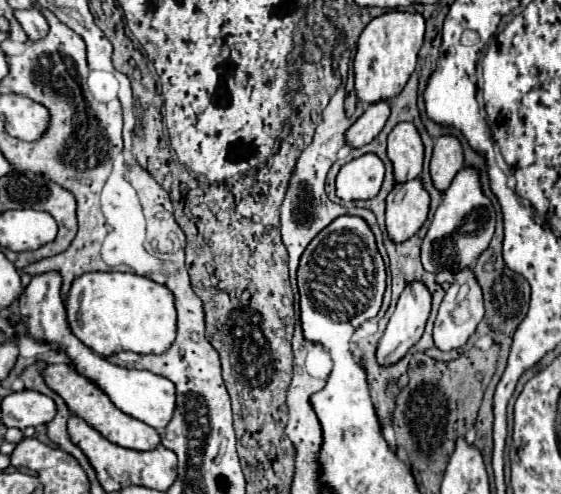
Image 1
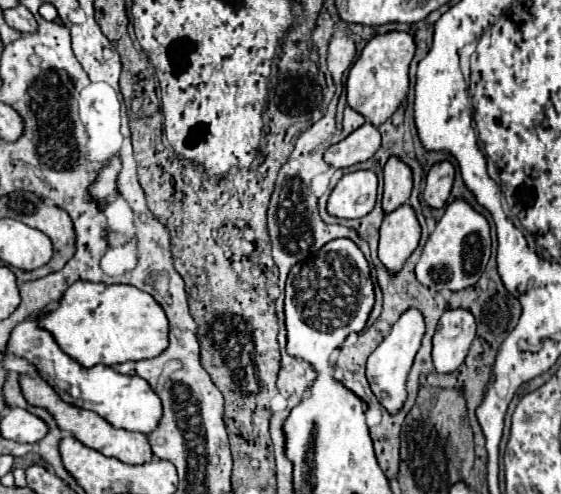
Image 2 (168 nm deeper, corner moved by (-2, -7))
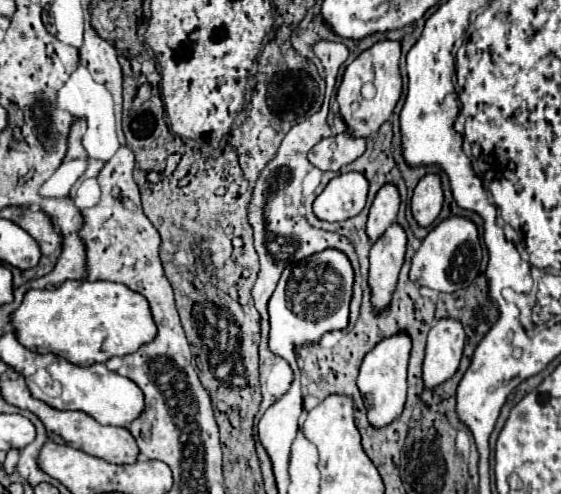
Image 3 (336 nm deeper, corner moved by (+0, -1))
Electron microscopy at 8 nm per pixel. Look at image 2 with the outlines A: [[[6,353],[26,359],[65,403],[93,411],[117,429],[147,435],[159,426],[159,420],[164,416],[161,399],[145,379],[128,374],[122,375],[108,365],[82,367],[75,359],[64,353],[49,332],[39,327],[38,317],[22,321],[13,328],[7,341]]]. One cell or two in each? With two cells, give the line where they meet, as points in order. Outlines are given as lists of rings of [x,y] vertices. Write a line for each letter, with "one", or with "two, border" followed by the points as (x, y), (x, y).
A: one

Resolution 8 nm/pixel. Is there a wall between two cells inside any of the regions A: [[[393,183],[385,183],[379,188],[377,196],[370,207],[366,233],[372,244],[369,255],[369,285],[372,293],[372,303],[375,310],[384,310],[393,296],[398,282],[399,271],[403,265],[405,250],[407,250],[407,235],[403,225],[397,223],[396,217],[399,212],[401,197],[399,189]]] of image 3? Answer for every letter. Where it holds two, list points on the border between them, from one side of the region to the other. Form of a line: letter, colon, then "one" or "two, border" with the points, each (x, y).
A: two, border (395, 221), (383, 232), (371, 243)

